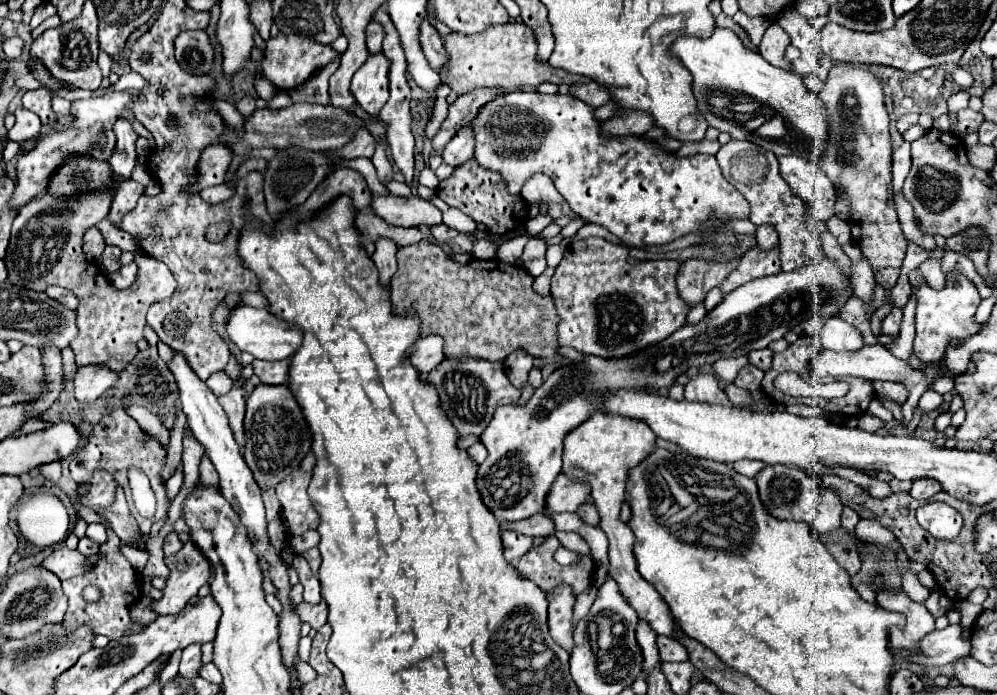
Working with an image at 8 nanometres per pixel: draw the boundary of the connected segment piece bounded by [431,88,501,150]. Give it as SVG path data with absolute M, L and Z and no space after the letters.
M473 90L469 94L463 94L455 100L453 106L449 106L449 114L447 118L443 120L439 132L433 136L431 140L431 146L433 150L441 150L453 136L455 136L455 130L463 126L463 122L469 122L477 116L479 108L483 108L489 100L493 100L501 90Z

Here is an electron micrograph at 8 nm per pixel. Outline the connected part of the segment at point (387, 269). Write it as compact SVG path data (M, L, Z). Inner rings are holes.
M379 238L375 244L377 244L377 250L373 254L373 262L379 270L379 280L383 286L389 286L393 274L397 272L397 258L395 258L397 246L393 240L387 240L387 238Z

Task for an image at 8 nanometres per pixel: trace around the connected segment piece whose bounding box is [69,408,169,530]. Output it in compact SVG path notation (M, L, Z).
M121 408L119 410L111 410L107 416L101 418L99 424L93 426L91 434L85 438L85 442L81 444L81 450L77 450L77 454L73 456L71 464L69 464L69 470L71 470L71 476L73 480L89 480L89 476L93 476L93 472L97 468L101 470L107 470L109 474L115 476L115 480L119 482L119 486L125 490L125 496L127 496L127 502L129 502L129 508L131 508L131 514L137 518L137 524L141 530L147 530L147 518L143 518L135 506L133 506L133 500L131 500L131 490L129 490L129 480L127 480L127 468L129 466L137 466L141 468L149 480L151 480L151 488L155 492L155 498L157 498L157 510L155 510L155 520L161 520L165 518L167 514L167 496L165 496L165 486L161 484L161 466L163 462L159 458L155 458L155 448L153 448L153 438L149 438L147 442L141 442L143 438L143 432L139 428L139 424L127 416Z

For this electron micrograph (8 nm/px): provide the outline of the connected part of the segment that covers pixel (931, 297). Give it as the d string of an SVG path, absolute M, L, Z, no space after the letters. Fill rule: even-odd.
M918 269L909 272L909 282L911 288L915 289L915 296L917 296L917 308L915 308L915 356L925 362L927 366L933 368L941 368L941 362L945 358L945 350L951 338L965 338L971 334L981 332L981 324L975 322L975 312L977 306L981 302L981 296L975 288L975 284L961 276L961 274L953 274L949 276L949 286L943 288L941 292L928 286L924 277Z

